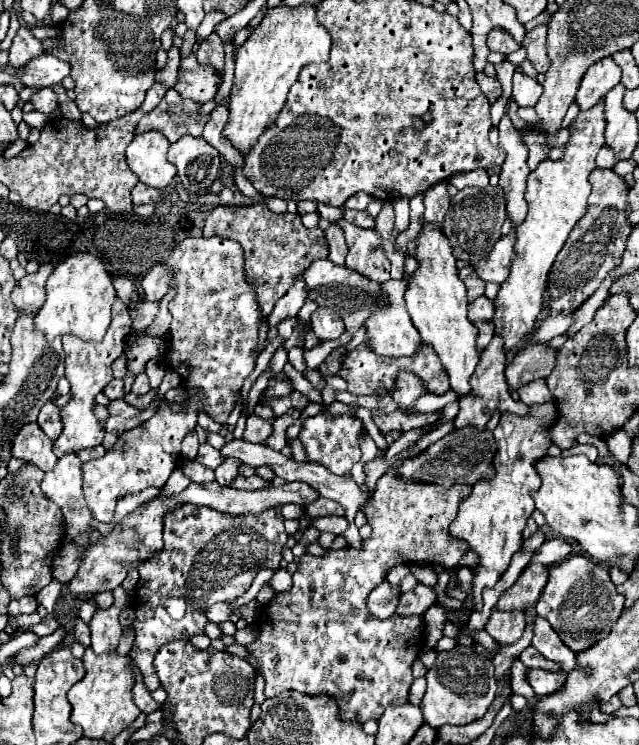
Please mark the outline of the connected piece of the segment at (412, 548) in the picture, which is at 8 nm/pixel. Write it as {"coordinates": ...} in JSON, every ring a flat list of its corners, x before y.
{"coordinates":[[398,460,388,472,378,480,372,500,362,508,368,524,372,526,372,534,362,540,360,548,342,548,332,550,322,558,302,554,298,560,298,570,294,572,294,584,288,592,276,594,264,608,258,618,258,636,252,644,246,646,248,654,258,660,258,670,264,678,264,694,266,698,278,696,282,690,296,690,302,694,330,694,336,698,340,706,342,720,378,720,384,714,384,708,390,704,406,704,408,690,414,682,412,662,418,658,424,648,424,618,422,616,406,616,406,618,390,618,378,620,366,608,366,598,372,588,380,586,390,568,396,564,442,564,446,570,452,570,466,552,466,544,462,540,454,540,448,534,448,526,456,518,458,504,470,496,472,488,466,484,456,484,452,488,418,484,418,482,402,482,396,474,396,468,404,460]]}

